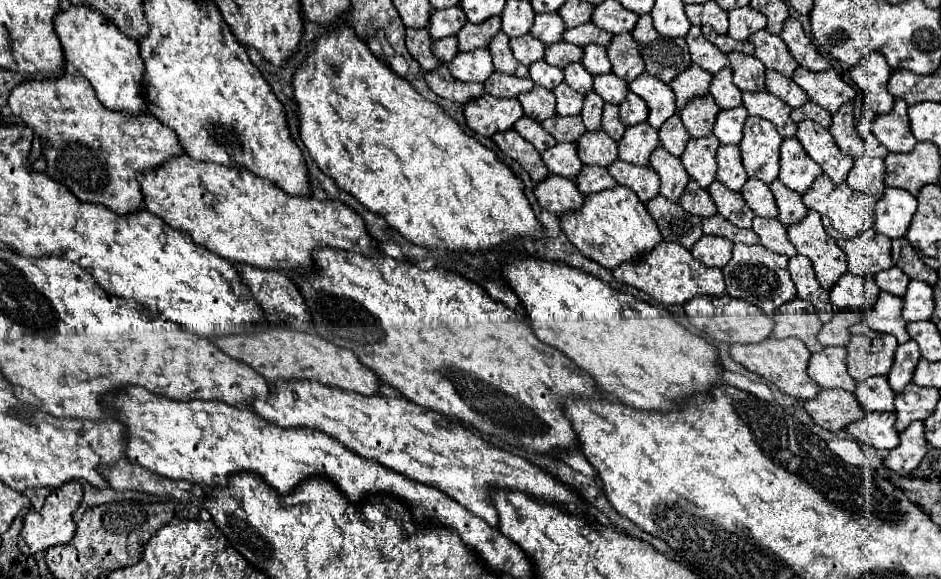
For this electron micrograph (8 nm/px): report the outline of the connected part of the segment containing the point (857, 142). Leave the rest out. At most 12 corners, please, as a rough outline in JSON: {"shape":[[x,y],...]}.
{"shape":[[853,106],[833,114],[829,132],[843,154],[867,152],[853,118]]}

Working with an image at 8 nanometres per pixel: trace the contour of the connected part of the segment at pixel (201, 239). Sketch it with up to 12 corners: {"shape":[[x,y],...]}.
{"shape":[[181,154],[149,212],[233,264],[307,272],[375,248],[341,200]]}

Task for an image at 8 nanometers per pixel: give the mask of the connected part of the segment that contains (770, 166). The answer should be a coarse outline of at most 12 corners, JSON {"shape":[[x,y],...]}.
{"shape":[[749,116],[739,144],[751,178],[771,184],[781,136]]}

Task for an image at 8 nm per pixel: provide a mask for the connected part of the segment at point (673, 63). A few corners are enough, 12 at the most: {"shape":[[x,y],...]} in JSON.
{"shape":[[649,14],[631,34],[647,74],[669,84],[691,64],[685,38],[661,36]]}

